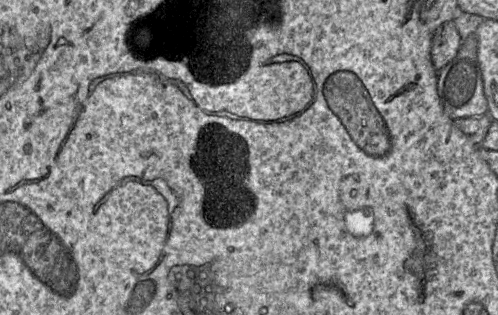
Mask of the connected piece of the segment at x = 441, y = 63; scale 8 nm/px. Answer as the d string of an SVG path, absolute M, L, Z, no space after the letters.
M453 20L443 23L435 30L432 36L430 54L437 72L454 59L461 42L462 39Z

